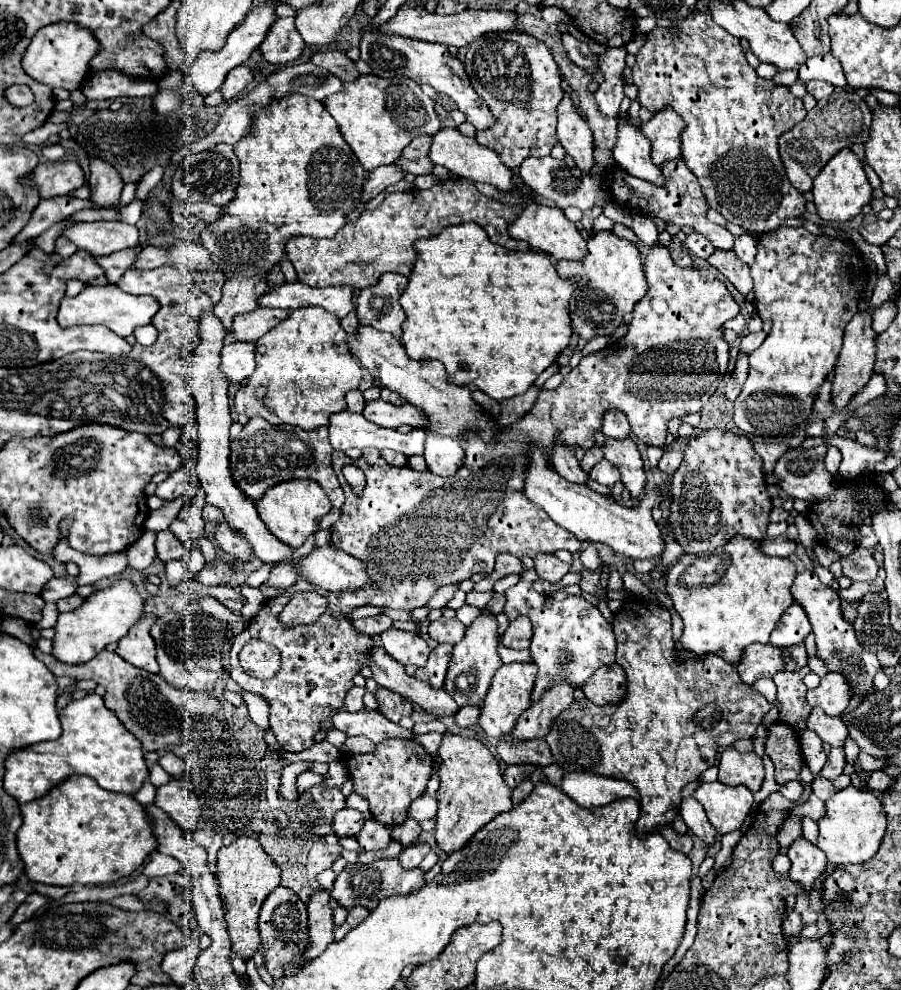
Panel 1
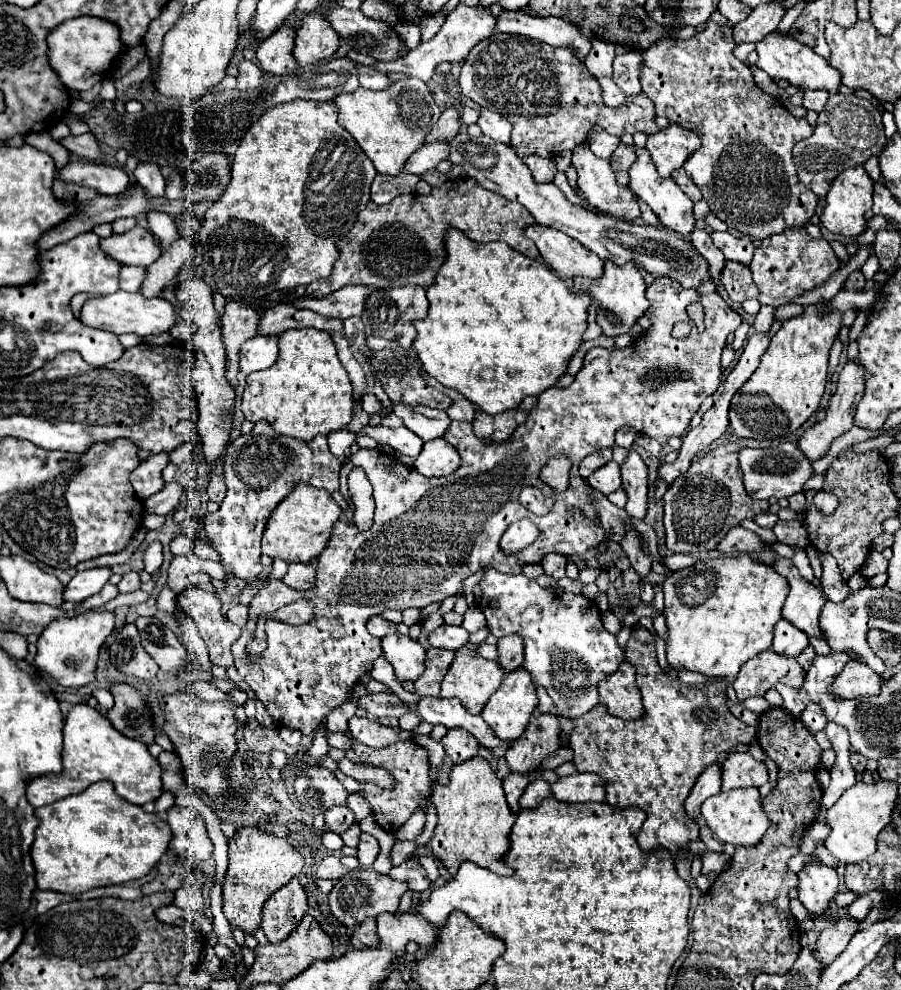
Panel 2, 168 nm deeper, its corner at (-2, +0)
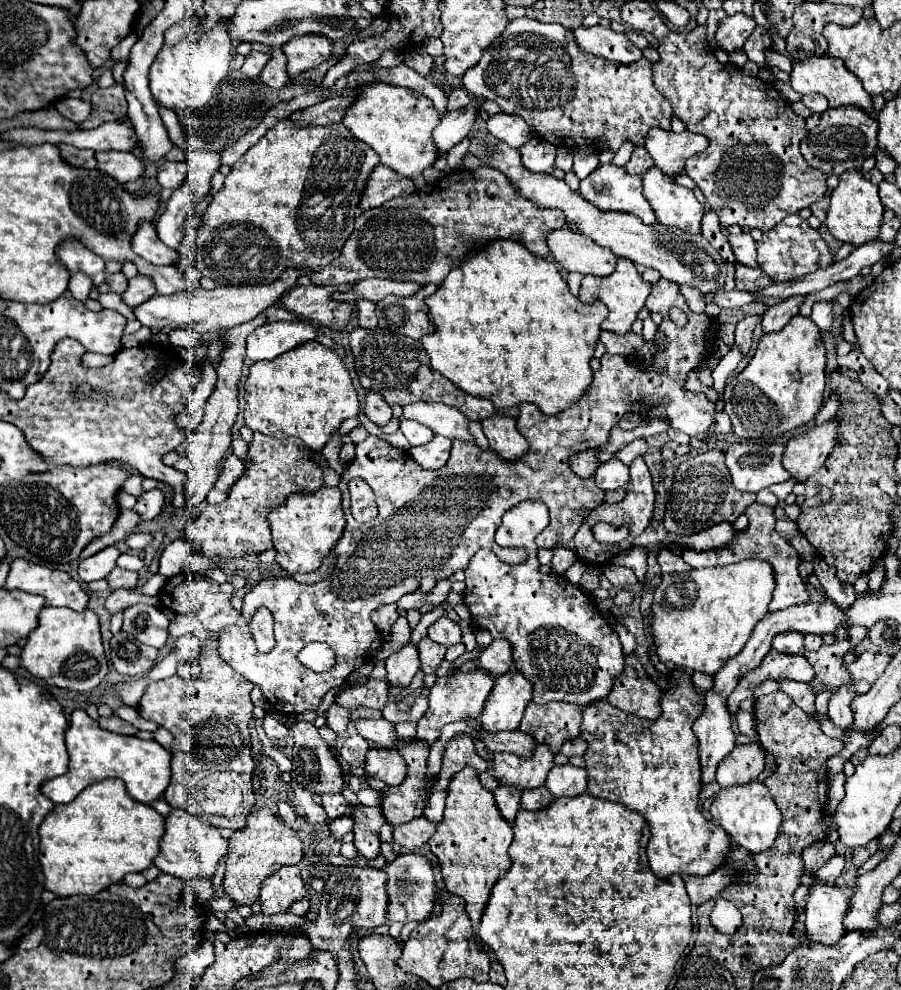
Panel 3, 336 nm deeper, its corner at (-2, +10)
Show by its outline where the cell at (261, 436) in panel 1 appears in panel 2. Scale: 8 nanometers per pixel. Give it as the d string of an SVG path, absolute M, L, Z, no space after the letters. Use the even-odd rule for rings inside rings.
M255 423L251 433L239 435L233 443L229 443L223 467L227 497L217 513L205 515L205 531L215 551L221 555L221 561L233 569L235 577L255 579L263 571L259 561L261 535L271 511L293 491L293 485L297 483L309 483L329 493L337 491L341 461L331 455L327 437L317 435L315 439L303 443L299 439L277 435L277 431L267 423Z

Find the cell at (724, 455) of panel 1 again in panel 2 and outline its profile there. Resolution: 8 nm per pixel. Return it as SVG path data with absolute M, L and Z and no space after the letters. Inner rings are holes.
M721 443L719 447L703 453L697 457L687 473L679 475L671 487L667 489L663 503L665 503L665 533L667 533L667 549L673 553L707 553L715 551L719 545L719 539L727 535L731 527L739 527L743 519L753 519L759 513L769 511L769 501L765 501L765 507L757 499L751 499L747 495L747 489L743 487L743 471L739 471L739 449L743 449L739 443Z

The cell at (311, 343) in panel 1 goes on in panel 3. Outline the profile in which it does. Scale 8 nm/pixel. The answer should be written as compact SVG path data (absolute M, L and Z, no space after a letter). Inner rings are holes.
M317 341L305 343L273 361L257 361L245 381L245 425L267 437L297 437L309 449L321 451L339 425L359 413L357 391L345 363Z

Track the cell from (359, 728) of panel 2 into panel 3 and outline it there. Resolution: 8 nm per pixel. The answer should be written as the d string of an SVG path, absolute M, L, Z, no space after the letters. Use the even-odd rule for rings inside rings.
M357 719L355 729L363 739L375 741L385 749L391 747L395 743L395 739L397 739L395 725L389 723L387 719Z

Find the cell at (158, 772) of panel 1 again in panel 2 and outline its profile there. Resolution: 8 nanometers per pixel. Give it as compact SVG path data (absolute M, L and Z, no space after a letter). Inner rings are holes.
M163 791L163 793L159 795L159 799L155 801L155 811L157 811L157 813L163 813L163 811L167 811L167 809L173 807L173 805L175 805L175 795L169 793L169 791Z

